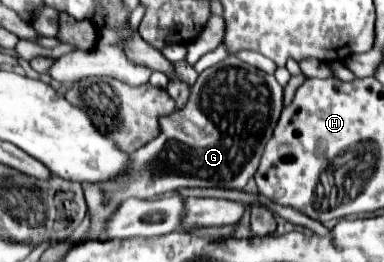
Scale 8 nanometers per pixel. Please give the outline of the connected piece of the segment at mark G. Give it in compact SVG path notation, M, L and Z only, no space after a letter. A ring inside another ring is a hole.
M228 56L220 64L204 70L196 84L190 88L188 102L182 108L176 108L176 112L168 116L160 116L160 134L148 142L146 146L138 148L132 154L132 170L128 176L100 182L96 186L84 186L86 202L92 212L92 232L88 238L100 240L104 232L104 224L110 218L110 214L124 202L128 196L138 198L154 198L164 192L174 192L178 188L234 188L244 190L248 180L256 174L260 158L264 154L266 142L272 138L272 130L276 128L276 122L280 118L280 112L284 108L284 88L276 82L272 74L266 74L236 56Z

